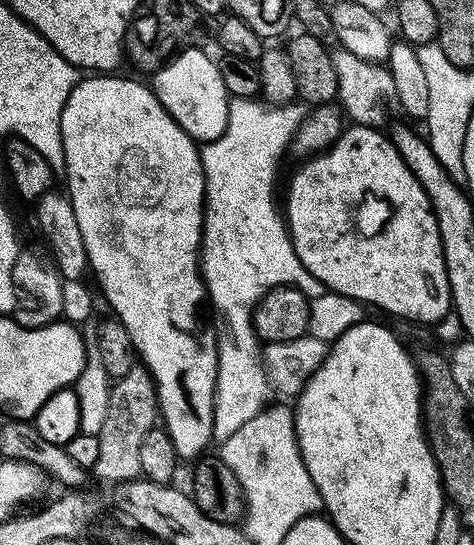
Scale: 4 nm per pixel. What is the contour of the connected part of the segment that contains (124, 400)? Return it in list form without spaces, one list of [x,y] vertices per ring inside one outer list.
[[[135,365],[130,373],[116,380],[110,388],[107,415],[99,433],[99,458],[93,473],[112,485],[129,482],[142,474],[140,448],[147,433],[159,417],[156,383],[143,365]]]

